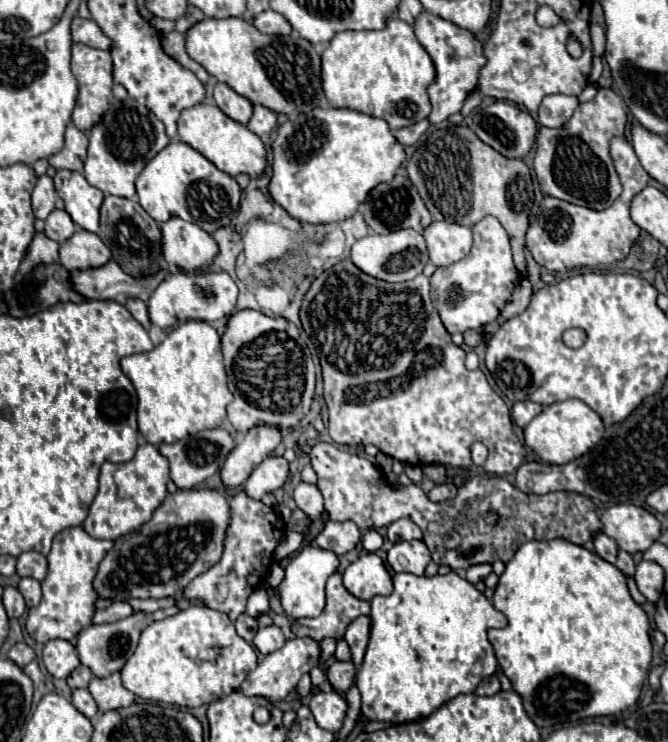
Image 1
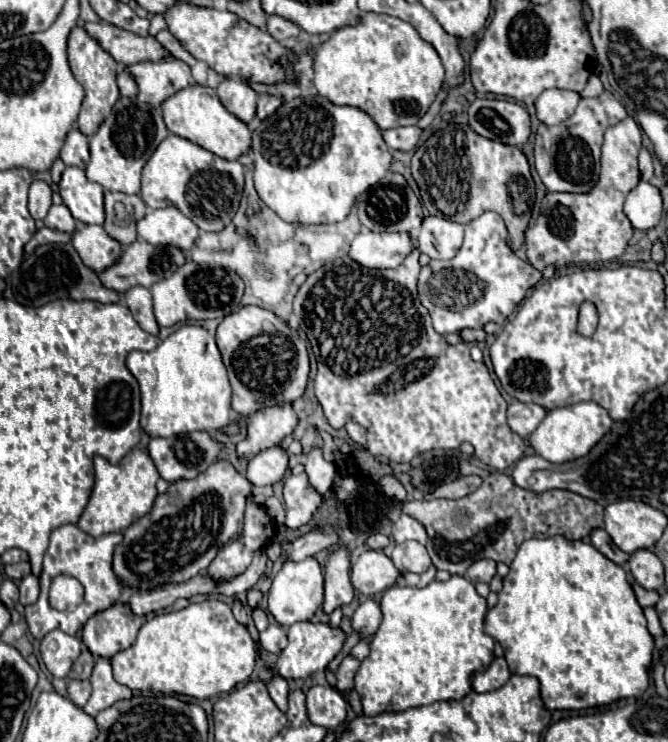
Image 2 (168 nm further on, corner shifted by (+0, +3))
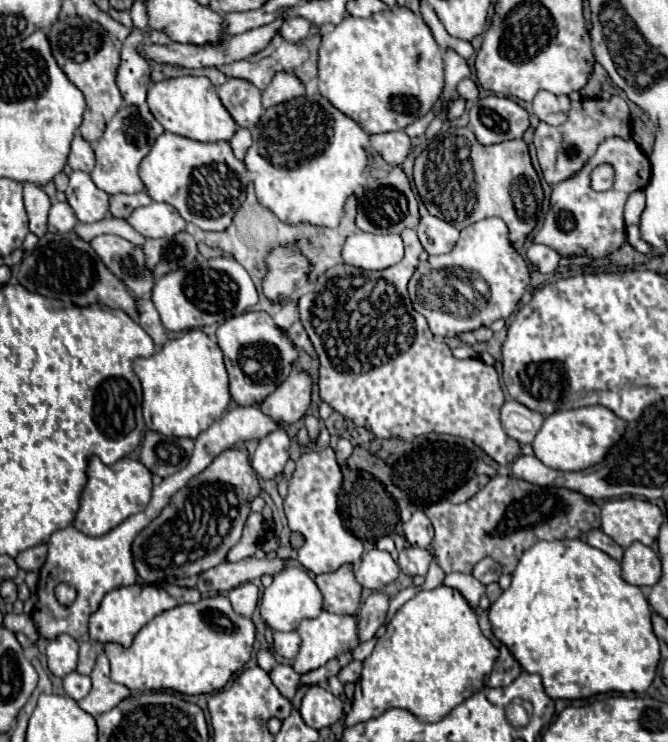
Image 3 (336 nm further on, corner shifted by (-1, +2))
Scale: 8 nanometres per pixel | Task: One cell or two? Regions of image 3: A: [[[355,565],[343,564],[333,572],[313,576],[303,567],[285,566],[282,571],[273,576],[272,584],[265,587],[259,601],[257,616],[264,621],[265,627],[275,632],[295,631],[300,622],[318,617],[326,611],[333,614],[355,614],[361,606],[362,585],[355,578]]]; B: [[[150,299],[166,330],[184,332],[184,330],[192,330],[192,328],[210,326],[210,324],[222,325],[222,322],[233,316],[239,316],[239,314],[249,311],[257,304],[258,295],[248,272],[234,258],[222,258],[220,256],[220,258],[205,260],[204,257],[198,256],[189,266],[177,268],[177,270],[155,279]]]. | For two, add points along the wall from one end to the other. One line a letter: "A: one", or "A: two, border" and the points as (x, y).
A: two, border (314, 576), (313, 580), (322, 597), (323, 610)
B: one

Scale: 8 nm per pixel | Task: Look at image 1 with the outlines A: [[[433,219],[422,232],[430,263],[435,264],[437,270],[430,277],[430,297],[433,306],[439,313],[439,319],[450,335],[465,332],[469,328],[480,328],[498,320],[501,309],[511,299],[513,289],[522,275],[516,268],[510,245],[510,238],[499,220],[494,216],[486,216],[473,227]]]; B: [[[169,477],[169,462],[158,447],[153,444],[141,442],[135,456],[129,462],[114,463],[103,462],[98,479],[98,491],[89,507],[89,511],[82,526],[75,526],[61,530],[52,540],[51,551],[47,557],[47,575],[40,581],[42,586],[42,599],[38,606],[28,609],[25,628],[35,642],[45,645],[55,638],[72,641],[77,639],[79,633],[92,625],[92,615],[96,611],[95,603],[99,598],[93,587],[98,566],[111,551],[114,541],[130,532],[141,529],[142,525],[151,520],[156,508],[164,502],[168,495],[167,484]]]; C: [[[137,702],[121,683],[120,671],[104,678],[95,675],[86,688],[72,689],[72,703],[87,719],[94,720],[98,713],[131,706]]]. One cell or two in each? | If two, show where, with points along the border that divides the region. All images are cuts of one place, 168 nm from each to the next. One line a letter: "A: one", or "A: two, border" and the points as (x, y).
A: two, border (471, 227), (472, 243), (469, 251), (457, 261), (438, 267)
B: two, border (82, 526), (93, 537), (113, 541)
C: two, border (88, 687), (94, 700), (98, 712)

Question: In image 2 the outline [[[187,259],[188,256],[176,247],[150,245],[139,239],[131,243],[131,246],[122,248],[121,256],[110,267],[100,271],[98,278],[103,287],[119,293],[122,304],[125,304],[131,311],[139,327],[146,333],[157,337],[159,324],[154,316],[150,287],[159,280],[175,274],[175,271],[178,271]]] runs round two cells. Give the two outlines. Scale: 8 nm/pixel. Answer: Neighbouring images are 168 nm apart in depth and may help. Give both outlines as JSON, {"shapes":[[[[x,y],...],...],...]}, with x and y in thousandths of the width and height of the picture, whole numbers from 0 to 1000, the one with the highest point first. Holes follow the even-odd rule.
{"shapes":[[[[208,322],[202,327],[196,327],[196,332],[183,334],[181,345],[165,360],[150,365],[147,375],[154,387],[174,392],[183,400],[196,387],[225,388],[238,377],[253,375],[277,356],[280,349],[281,345],[263,333],[225,330]]],[[[196,387],[181,400],[181,407],[192,414],[199,429],[214,446],[235,454],[238,437],[232,431],[225,388]]]]}

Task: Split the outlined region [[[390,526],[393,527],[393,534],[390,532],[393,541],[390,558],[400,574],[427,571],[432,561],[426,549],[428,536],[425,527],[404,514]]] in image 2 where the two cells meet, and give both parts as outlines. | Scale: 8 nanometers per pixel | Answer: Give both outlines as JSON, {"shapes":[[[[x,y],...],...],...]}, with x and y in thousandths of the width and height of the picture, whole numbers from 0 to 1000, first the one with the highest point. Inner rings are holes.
{"shapes":[[[[603,693],[597,699],[584,705],[584,709],[588,710],[588,720],[584,717],[588,733],[621,728],[638,736],[641,728],[638,713],[618,697]]],[[[621,728],[588,733],[584,752],[599,774],[609,771],[633,772],[647,760],[638,736]]]]}

